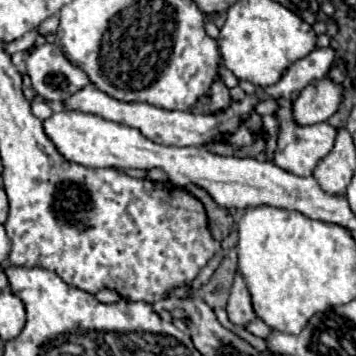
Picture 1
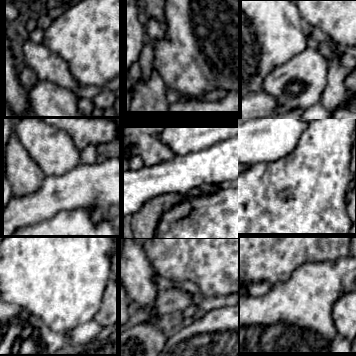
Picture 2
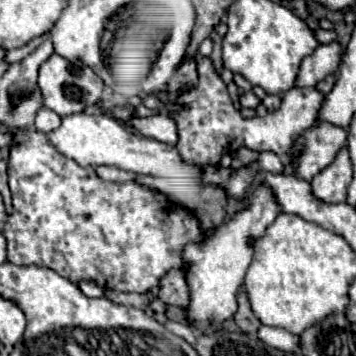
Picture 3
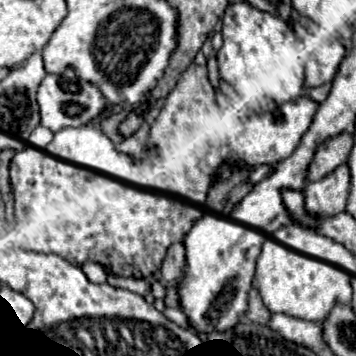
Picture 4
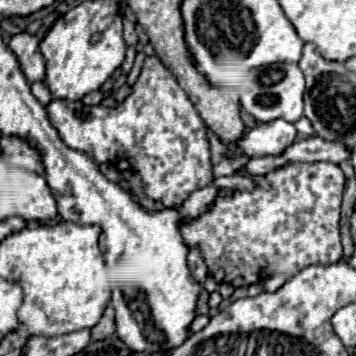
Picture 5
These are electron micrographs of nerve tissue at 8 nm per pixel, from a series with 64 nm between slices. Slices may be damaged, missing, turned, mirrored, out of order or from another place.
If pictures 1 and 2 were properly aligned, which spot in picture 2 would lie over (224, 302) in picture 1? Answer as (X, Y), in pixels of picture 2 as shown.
(133, 303)

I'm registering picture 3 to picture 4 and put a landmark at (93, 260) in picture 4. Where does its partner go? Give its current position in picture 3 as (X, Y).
(84, 274)

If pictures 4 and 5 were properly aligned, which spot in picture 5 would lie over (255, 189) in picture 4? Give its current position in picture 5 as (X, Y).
(99, 180)

